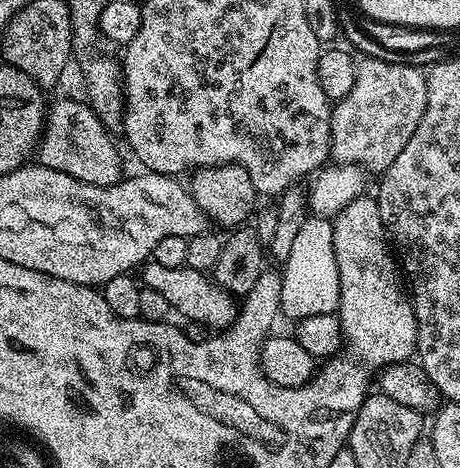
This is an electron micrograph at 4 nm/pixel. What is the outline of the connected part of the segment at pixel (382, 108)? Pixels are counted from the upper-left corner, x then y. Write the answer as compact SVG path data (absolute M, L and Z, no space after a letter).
M362 58L357 63L355 85L351 85L351 93L347 97L336 100L332 104L331 137L329 138L329 154L337 163L353 163L356 167L365 168L366 172L383 173L403 153L403 145L411 141L411 133L419 125L423 117L423 109L427 109L426 72L420 67L407 65L391 65L387 61Z

